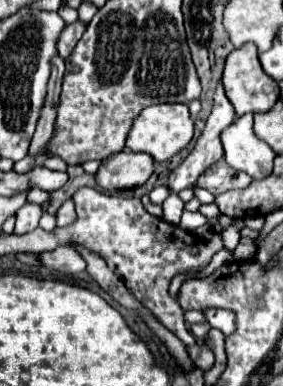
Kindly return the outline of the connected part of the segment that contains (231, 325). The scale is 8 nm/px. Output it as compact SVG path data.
M210 307L210 309L204 309L202 311L206 321L220 329L224 335L232 335L236 331L236 315L230 311L230 309L216 309L216 307Z

